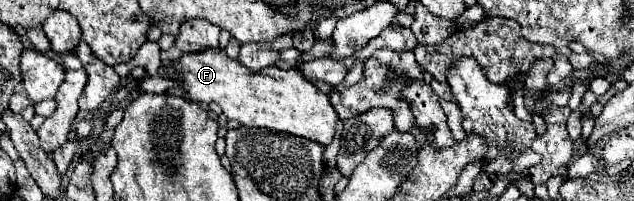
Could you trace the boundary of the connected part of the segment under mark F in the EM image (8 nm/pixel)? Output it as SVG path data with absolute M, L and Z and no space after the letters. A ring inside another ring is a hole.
M207 49L199 53L185 53L175 63L161 65L157 75L179 83L179 87L195 103L217 103L227 119L239 121L243 127L265 127L293 133L321 145L329 145L333 139L337 113L331 107L329 97L297 69L279 69L273 65L263 71L249 71L239 61L229 59L223 49Z

